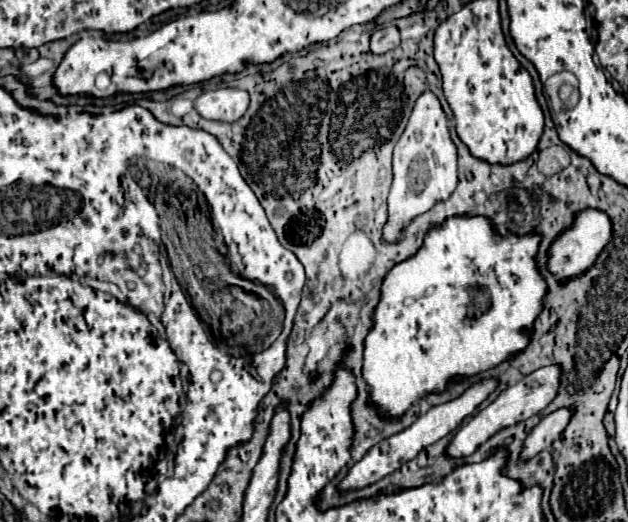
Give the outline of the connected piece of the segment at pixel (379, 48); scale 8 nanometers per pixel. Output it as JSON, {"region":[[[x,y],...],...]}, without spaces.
{"region":[[[384,26],[374,30],[370,40],[370,50],[374,54],[384,54],[400,44],[400,30],[396,26]]]}

